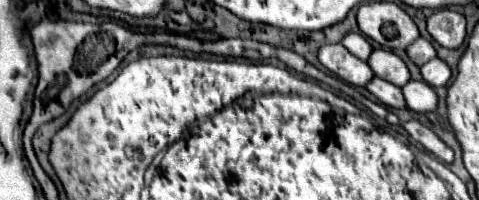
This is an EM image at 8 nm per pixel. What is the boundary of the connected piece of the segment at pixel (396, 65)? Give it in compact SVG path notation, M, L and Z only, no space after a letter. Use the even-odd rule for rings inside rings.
M376 47L372 51L372 55L368 57L368 65L372 67L372 73L380 79L386 79L398 87L402 87L404 83L410 81L410 71L406 69L404 61L394 55L392 51L388 49L382 49L382 47Z

